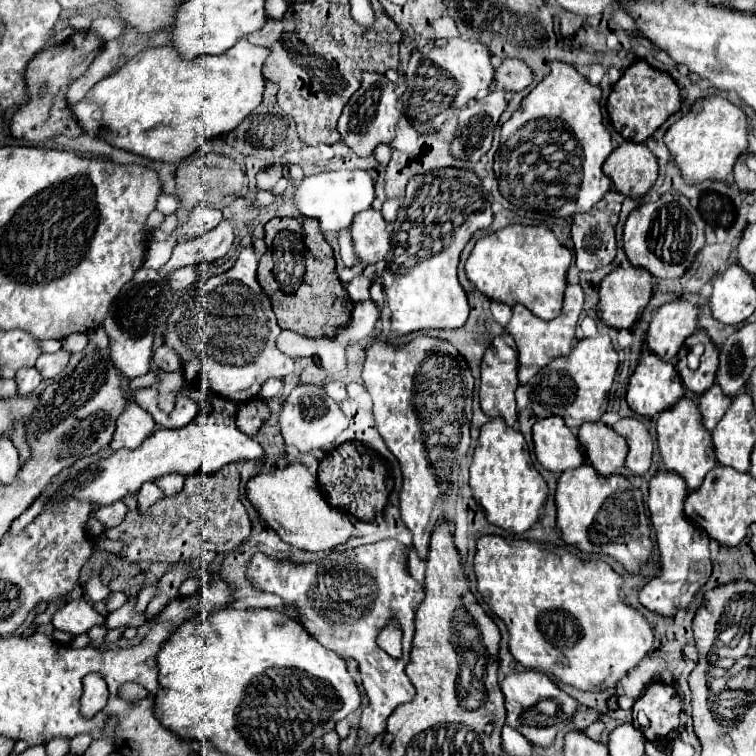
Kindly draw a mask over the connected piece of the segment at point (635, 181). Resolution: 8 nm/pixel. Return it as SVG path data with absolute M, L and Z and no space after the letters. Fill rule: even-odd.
M624 142L608 156L602 170L612 178L620 194L642 196L658 178L658 158L646 144Z

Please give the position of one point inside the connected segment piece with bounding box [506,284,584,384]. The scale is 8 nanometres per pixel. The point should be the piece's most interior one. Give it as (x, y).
(539, 342)

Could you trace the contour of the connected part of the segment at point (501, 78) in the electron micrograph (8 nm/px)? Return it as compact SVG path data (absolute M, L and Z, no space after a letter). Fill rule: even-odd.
M510 58L504 60L502 66L496 70L494 80L496 80L496 88L520 92L532 84L532 72L528 70L526 62L518 62L518 58Z

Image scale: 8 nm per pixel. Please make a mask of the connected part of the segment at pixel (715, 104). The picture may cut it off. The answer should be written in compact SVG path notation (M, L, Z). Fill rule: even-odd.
M708 96L696 100L692 110L668 128L664 142L686 182L690 184L702 180L728 182L732 178L732 166L736 158L744 154L748 148L748 124L750 124L748 116L738 106L724 98Z

